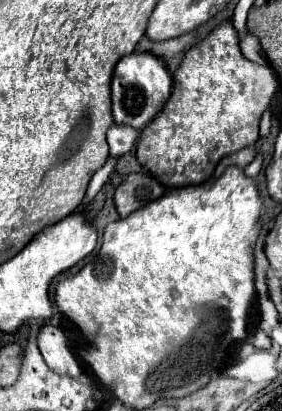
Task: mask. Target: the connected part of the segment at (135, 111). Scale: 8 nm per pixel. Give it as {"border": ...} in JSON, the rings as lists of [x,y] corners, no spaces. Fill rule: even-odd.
{"border":[[[131,53],[123,57],[113,75],[111,83],[113,95],[113,119],[117,125],[129,125],[133,129],[143,129],[151,123],[167,105],[171,97],[171,75],[165,69],[165,63],[151,53]]]}

